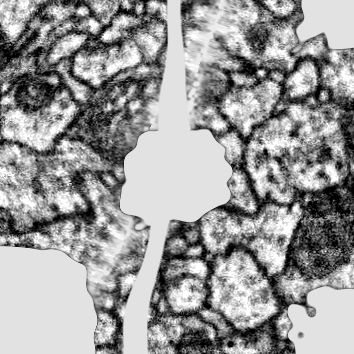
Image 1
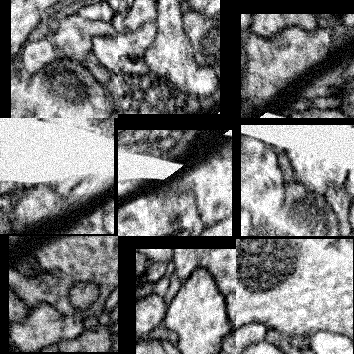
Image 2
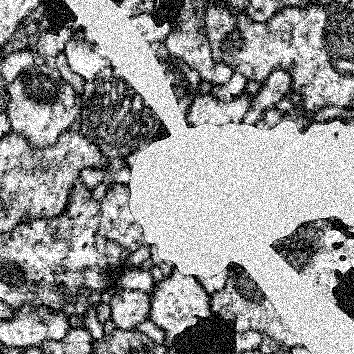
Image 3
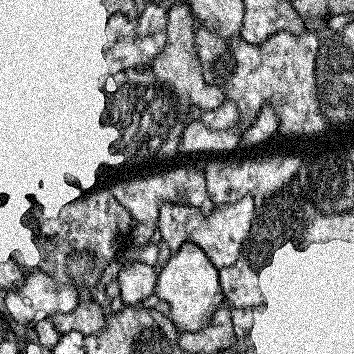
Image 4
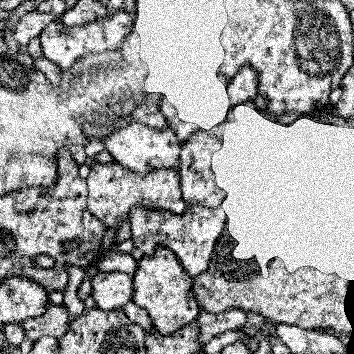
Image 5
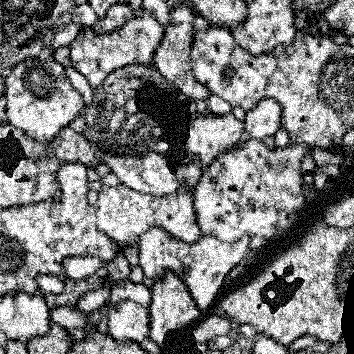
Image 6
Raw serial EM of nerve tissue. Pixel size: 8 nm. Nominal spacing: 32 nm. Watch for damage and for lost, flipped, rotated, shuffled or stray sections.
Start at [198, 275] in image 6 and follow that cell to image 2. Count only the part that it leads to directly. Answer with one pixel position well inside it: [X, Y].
[230, 258]

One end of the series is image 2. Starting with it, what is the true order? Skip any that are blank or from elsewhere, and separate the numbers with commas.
2, 4, 3, 5, 1, 6

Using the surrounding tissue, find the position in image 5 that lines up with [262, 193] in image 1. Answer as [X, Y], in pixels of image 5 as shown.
[190, 193]

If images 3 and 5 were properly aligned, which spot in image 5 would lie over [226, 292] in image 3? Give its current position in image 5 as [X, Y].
[208, 274]

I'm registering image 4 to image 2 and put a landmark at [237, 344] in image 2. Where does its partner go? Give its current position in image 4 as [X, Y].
[246, 324]

